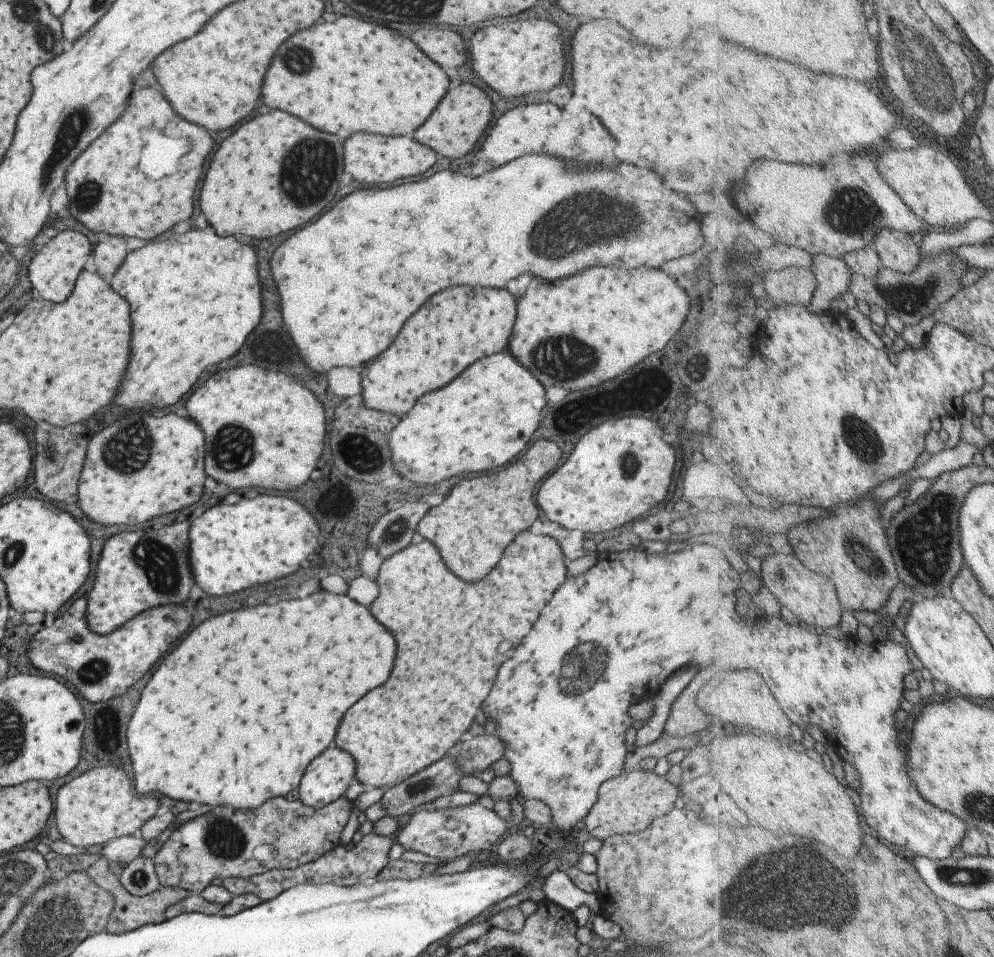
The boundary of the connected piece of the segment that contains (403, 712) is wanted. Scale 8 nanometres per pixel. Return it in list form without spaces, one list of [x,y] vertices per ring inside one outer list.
[[[529,530],[521,532],[515,536],[515,540],[505,548],[501,560],[497,562],[497,566],[487,574],[483,576],[479,582],[473,582],[473,584],[467,584],[463,580],[459,580],[457,576],[449,574],[449,570],[445,568],[441,556],[437,554],[435,546],[430,540],[425,540],[417,544],[409,544],[405,548],[398,550],[391,556],[384,558],[380,564],[378,573],[376,574],[376,580],[374,584],[377,584],[379,588],[379,594],[377,598],[373,600],[371,604],[371,614],[373,618],[383,624],[395,638],[397,642],[397,652],[395,652],[395,662],[393,662],[393,670],[391,670],[391,676],[385,684],[373,688],[371,692],[367,692],[361,700],[357,700],[357,704],[353,704],[353,708],[349,708],[349,712],[345,712],[339,728],[337,728],[337,734],[335,734],[335,744],[337,748],[349,752],[355,761],[355,779],[358,779],[361,783],[365,784],[367,789],[377,788],[390,788],[416,772],[423,770],[435,761],[443,758],[447,750],[461,738],[461,734],[471,726],[481,702],[485,700],[487,692],[491,690],[491,684],[493,684],[493,678],[497,674],[497,666],[501,662],[505,662],[513,650],[519,646],[521,638],[527,636],[527,632],[531,630],[533,622],[537,620],[541,608],[547,604],[547,600],[553,596],[553,592],[557,590],[557,586],[565,580],[565,558],[559,549],[559,543],[549,535],[539,536],[539,534],[531,534]]]

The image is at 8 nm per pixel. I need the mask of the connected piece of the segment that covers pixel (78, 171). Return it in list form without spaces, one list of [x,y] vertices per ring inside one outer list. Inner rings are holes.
[[[135,88],[129,94],[127,110],[95,142],[91,142],[89,148],[85,148],[67,168],[64,186],[69,198],[67,208],[71,216],[91,232],[109,236],[137,236],[146,244],[153,241],[153,238],[161,236],[173,224],[187,220],[191,216],[193,192],[197,180],[203,174],[205,158],[213,148],[213,140],[203,128],[179,118],[161,96],[159,89]],[[145,150],[149,152],[147,156],[151,158],[151,166],[147,170],[139,166],[139,156]]]

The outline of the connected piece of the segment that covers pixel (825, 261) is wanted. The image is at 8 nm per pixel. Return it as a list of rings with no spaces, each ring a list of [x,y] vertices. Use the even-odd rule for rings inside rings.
[[[825,254],[814,255],[812,268],[818,280],[817,292],[827,292],[829,298],[840,297],[851,288],[854,273],[840,257]]]

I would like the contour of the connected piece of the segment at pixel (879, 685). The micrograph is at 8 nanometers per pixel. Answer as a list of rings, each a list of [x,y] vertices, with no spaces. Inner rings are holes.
[[[800,623],[797,626],[793,624],[755,624],[755,627],[766,629],[765,631],[765,656],[763,656],[763,666],[759,668],[759,672],[763,674],[763,678],[767,680],[771,692],[775,694],[775,698],[779,700],[779,704],[785,708],[785,712],[789,712],[789,718],[795,722],[795,714],[803,718],[803,722],[815,722],[817,726],[821,726],[827,734],[827,738],[831,740],[831,744],[837,746],[839,754],[851,762],[853,766],[857,766],[857,770],[861,772],[863,776],[863,786],[861,786],[861,808],[862,815],[865,818],[867,824],[873,828],[879,836],[885,840],[896,844],[897,846],[903,846],[903,848],[909,849],[912,856],[923,855],[924,857],[929,857],[930,859],[949,859],[953,850],[963,842],[963,839],[966,837],[967,831],[970,827],[961,817],[955,816],[953,813],[948,813],[947,811],[940,809],[939,807],[929,804],[929,801],[926,798],[923,798],[917,790],[917,786],[911,782],[909,774],[905,772],[905,754],[899,746],[899,734],[897,734],[897,728],[895,728],[895,714],[897,710],[901,708],[901,698],[904,698],[903,691],[905,688],[905,676],[913,672],[913,662],[909,658],[909,653],[907,645],[901,646],[901,644],[894,643],[889,641],[888,643],[882,643],[876,641],[874,644],[865,644],[865,642],[858,641],[857,638],[853,640],[836,640],[835,638],[830,638],[825,635],[825,633],[806,626],[803,623]]]

